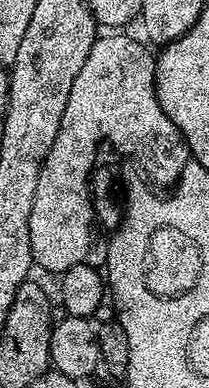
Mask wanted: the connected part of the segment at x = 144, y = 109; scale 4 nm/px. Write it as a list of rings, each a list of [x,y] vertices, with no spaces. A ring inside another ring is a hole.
[[[97,36],[94,47],[90,47],[86,63],[82,63],[82,71],[78,71],[70,87],[70,99],[66,99],[66,111],[62,115],[58,139],[54,139],[54,147],[50,147],[38,175],[38,191],[34,191],[34,207],[30,210],[30,251],[33,262],[39,268],[41,265],[55,275],[64,274],[75,264],[86,264],[93,260],[92,248],[96,245],[96,233],[92,230],[94,193],[90,182],[94,176],[92,164],[96,161],[96,148],[103,141],[109,141],[122,156],[133,157],[138,164],[144,165],[148,172],[147,180],[153,186],[175,186],[184,176],[184,168],[190,160],[184,137],[178,127],[174,127],[166,111],[162,111],[156,98],[156,57],[151,53],[153,50],[143,40],[140,41],[132,37]]]

